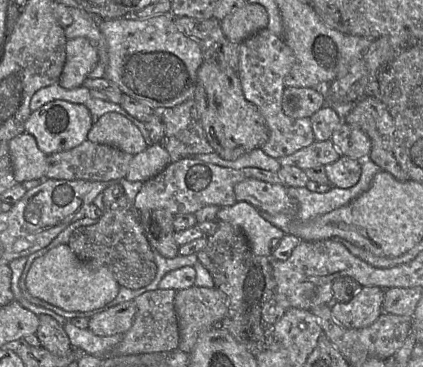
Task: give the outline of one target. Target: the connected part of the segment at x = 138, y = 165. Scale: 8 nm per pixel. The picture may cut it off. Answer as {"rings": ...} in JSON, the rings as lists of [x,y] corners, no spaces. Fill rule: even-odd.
{"rings":[[[160,145],[148,146],[143,152],[133,156],[125,179],[130,182],[145,182],[171,163],[169,153]]]}

